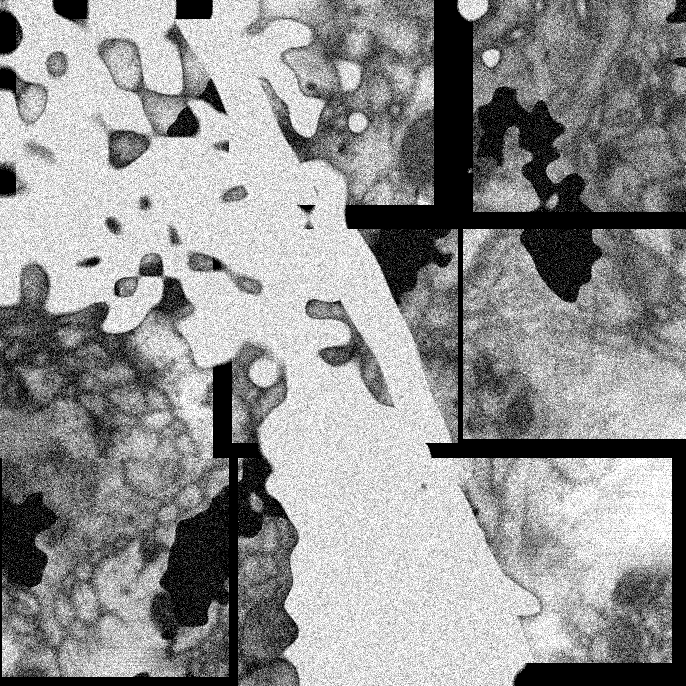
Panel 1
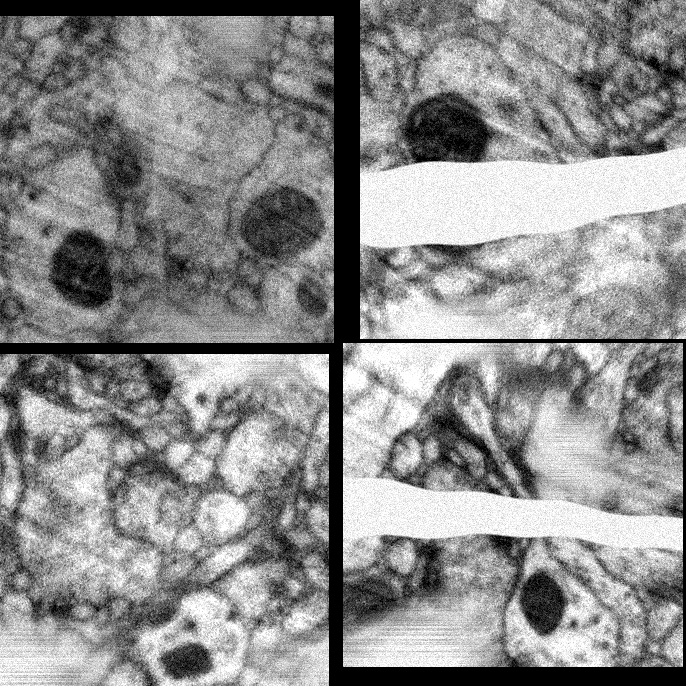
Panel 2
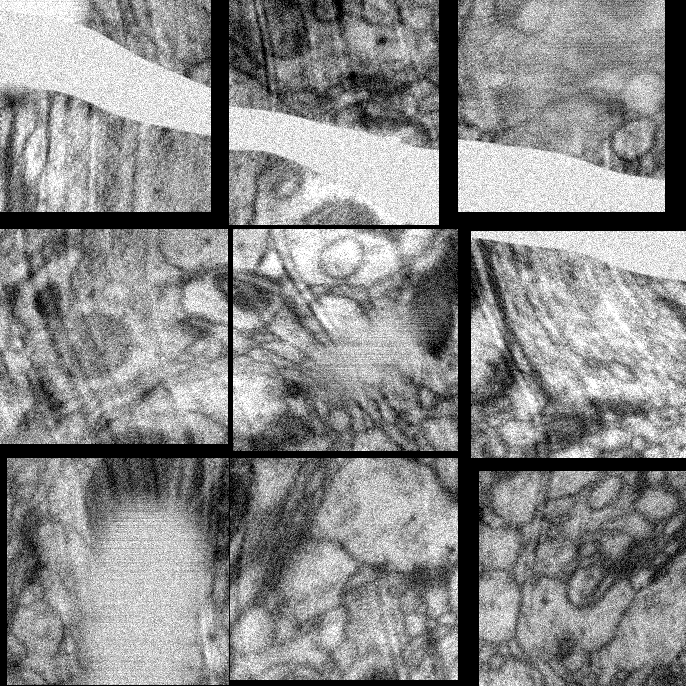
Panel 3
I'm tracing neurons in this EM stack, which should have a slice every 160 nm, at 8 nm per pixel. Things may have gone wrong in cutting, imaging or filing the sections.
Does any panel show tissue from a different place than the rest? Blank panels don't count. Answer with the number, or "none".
none

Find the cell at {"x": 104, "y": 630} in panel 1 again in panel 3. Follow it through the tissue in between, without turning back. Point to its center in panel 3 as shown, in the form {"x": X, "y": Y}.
{"x": 493, "y": 603}

